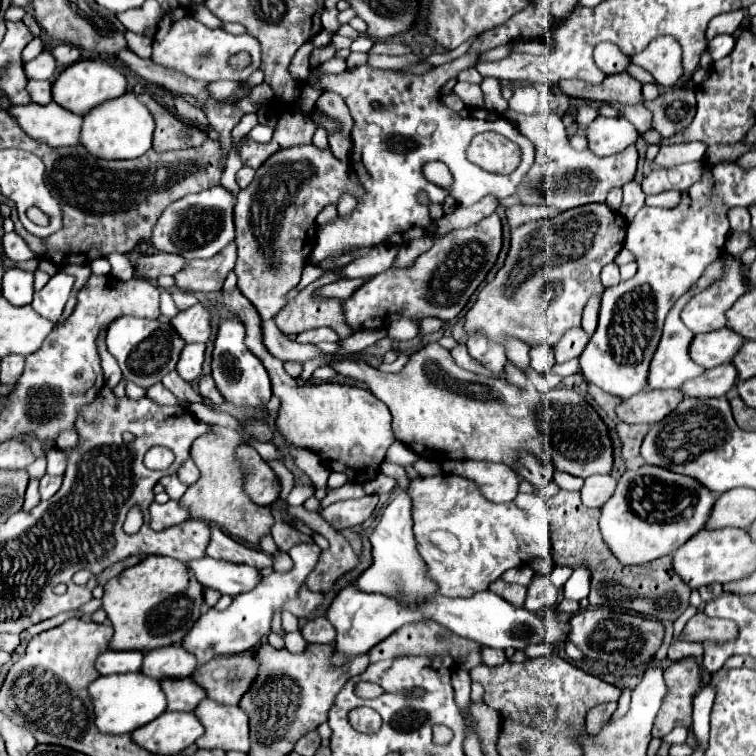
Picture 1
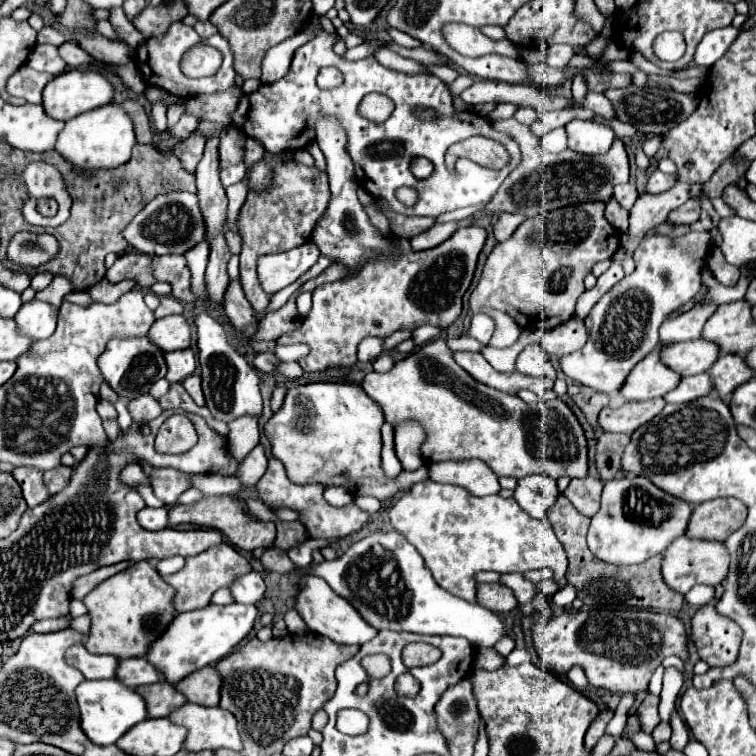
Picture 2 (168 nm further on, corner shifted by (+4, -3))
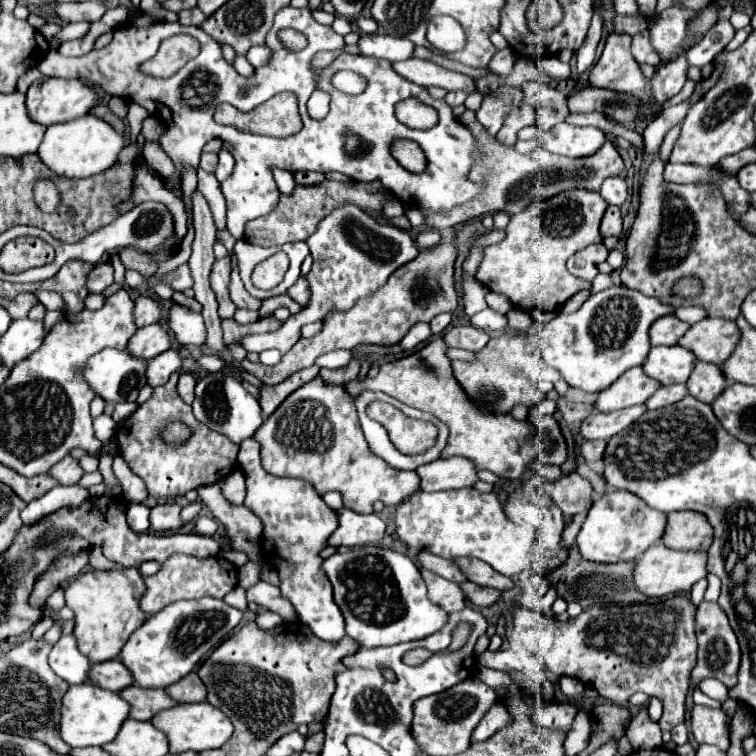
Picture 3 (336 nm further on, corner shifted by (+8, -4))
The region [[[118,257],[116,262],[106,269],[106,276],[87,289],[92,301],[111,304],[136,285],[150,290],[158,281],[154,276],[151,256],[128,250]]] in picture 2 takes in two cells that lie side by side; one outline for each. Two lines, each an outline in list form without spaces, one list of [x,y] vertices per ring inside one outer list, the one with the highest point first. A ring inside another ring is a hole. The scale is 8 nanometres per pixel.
[[[128,250],[118,257],[116,262],[106,269],[104,278],[110,283],[134,280],[141,289],[150,290],[151,286],[158,281],[154,276],[151,256],[136,250]]]
[[[102,278],[101,281],[97,281],[87,291],[92,301],[111,304],[116,302],[123,294],[129,292],[134,286],[136,286],[134,280],[110,283],[106,278]]]

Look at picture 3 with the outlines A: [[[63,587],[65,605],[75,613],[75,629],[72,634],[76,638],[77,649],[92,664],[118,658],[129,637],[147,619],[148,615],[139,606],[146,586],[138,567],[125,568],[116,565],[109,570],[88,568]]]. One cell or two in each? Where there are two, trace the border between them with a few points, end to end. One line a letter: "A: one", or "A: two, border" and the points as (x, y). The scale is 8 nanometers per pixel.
A: one

